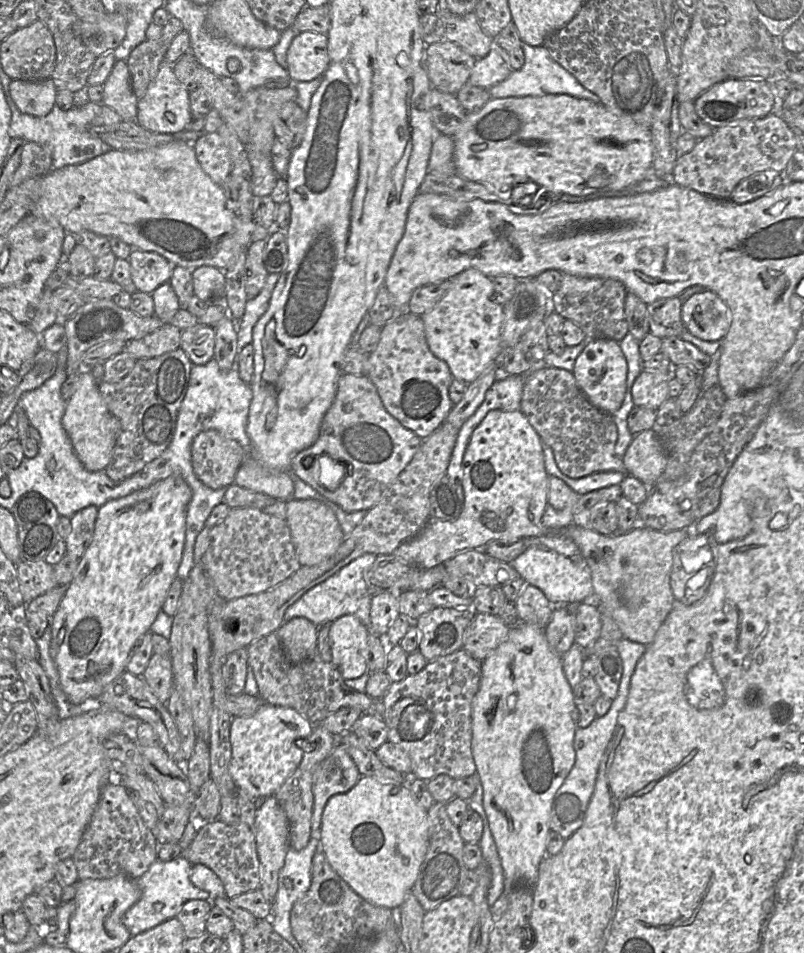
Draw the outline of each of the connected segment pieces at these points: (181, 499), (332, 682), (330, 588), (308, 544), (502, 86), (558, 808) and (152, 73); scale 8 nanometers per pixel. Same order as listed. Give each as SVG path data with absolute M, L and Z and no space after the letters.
M173 474L148 488L122 498L110 500L98 509L93 539L80 559L74 577L67 586L66 593L51 619L52 638L50 655L59 672L61 689L71 703L88 705L90 702L93 702L114 679L126 671L126 664L134 648L146 633L150 633L151 625L156 620L159 611L162 610L169 588L177 577L185 545L187 507L191 498L192 490L190 486L181 475Z
M272 632L248 647L248 666L253 670L259 688L259 696L264 703L295 709L313 725L342 707L358 708L362 714L383 717L382 699L374 699L365 692L360 693L344 683L338 669L332 662L310 659L300 664L292 664L286 658L276 632Z
M365 553L341 568L334 575L308 590L286 609L283 618L284 622L295 617L302 617L307 618L319 627L349 614L356 616L370 629L370 608L373 591L365 580L365 574L374 563L375 558L376 555Z
M316 499L286 501L286 521L301 566L314 566L330 558L345 539L335 513L326 504Z
M522 43L522 50L525 56L524 65L519 70L513 70L504 81L488 89L491 98L566 94L576 98L591 100L595 103L601 103L596 94L583 87L571 73L554 61L543 45L533 47Z
M623 638L618 642L617 650L622 659L623 666L618 693L612 700L611 707L604 716L596 717L585 728L576 728L573 742L575 763L553 799L550 830L557 832L565 840L571 837L584 822L586 810L594 792L600 762L613 736L618 714L626 705L630 680L638 661L646 651L646 645Z
M171 16L162 27L159 39L146 39L130 53L126 62L131 76L131 87L137 99L145 95L148 86L155 79L173 39L182 30L181 21Z

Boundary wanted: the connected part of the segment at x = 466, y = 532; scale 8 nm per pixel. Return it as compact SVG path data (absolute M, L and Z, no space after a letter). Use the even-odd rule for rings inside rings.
M491 410L489 411L483 421L473 431L467 449L463 457L463 489L464 489L464 504L460 516L454 521L445 521L436 517L430 516L425 523L421 532L414 538L400 544L398 548L392 553L397 558L405 563L419 568L427 569L435 567L447 560L455 557L457 554L471 549L477 549L480 546L486 546L489 542L495 540L516 542L526 537L538 537L546 533L560 533L561 531L547 531L542 524L542 517L548 505L548 485L549 475L545 469L543 441L534 427L530 424L529 420L521 411L502 411Z

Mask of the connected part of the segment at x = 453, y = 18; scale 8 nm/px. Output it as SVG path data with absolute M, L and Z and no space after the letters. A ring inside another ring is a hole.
M442 3L435 14L444 26L443 39L459 45L475 59L484 58L495 46L494 39L482 30L474 12L457 15Z

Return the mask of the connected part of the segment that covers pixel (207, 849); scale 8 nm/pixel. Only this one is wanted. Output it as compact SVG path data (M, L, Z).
M236 789L240 818L236 824L226 824L216 819L201 822L200 829L182 856L192 865L203 864L213 870L222 881L226 897L233 899L238 895L260 889L260 861L256 846L254 799L246 791Z

